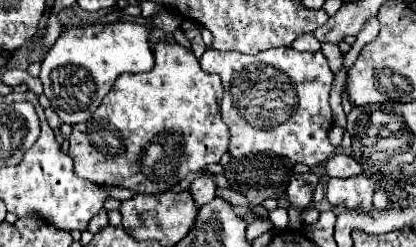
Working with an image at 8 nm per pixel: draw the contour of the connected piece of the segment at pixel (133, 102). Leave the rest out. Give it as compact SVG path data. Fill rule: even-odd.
M159 41L153 53L155 67L149 73L123 73L117 77L113 89L105 95L103 105L93 111L91 119L73 125L73 133L69 137L69 155L75 161L75 173L79 177L99 185L133 189L137 193L161 193L183 181L189 173L199 173L207 165L219 163L227 153L229 129L221 121L219 113L219 103L223 97L221 77L203 73L195 55L177 43L171 45L167 41ZM153 141L163 145L163 157L155 163L147 157L147 149Z

